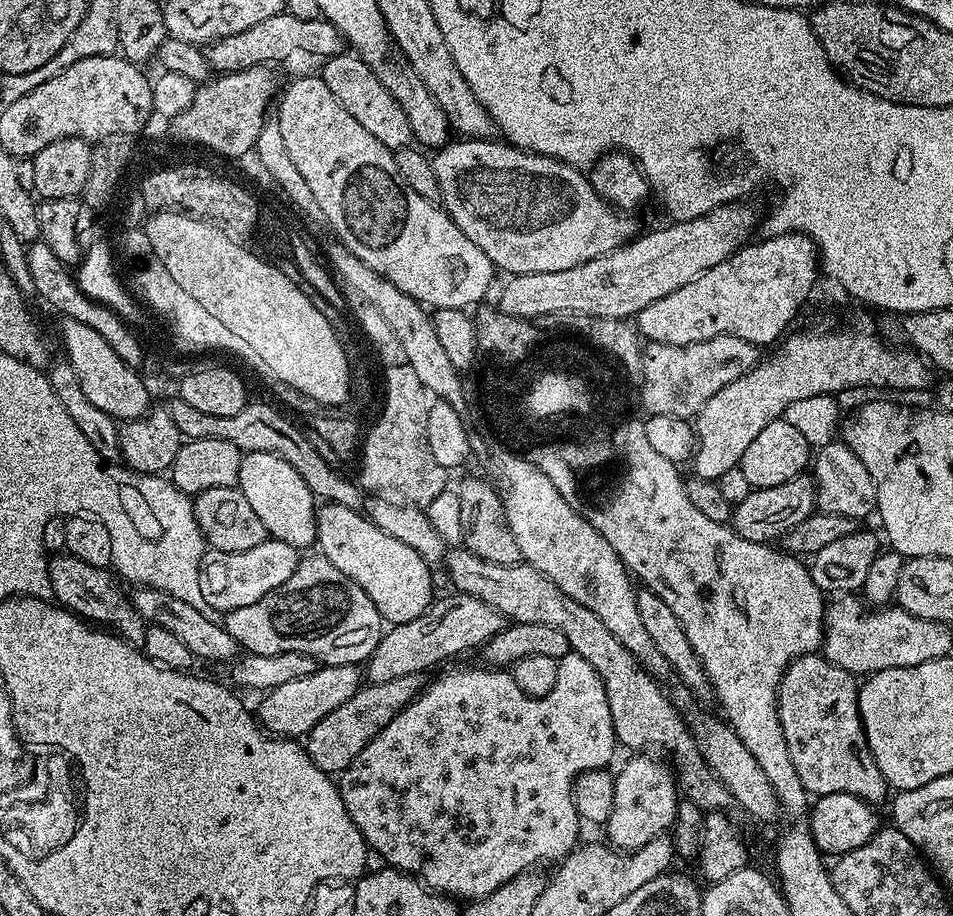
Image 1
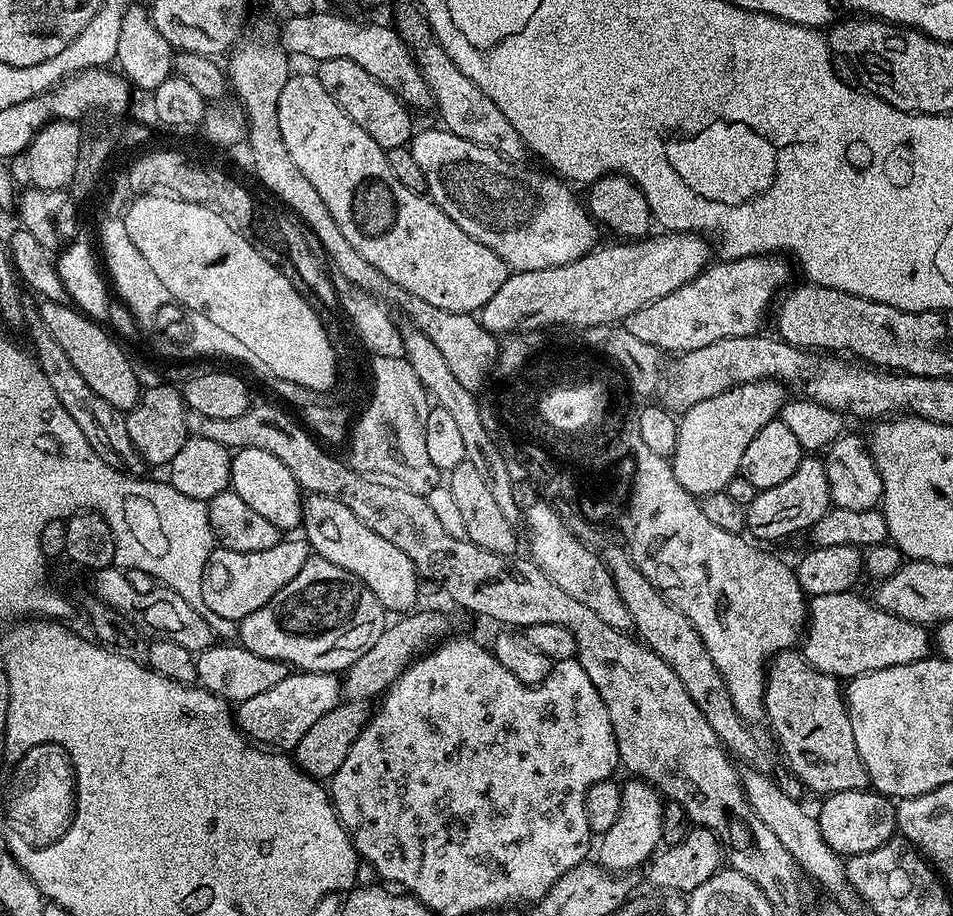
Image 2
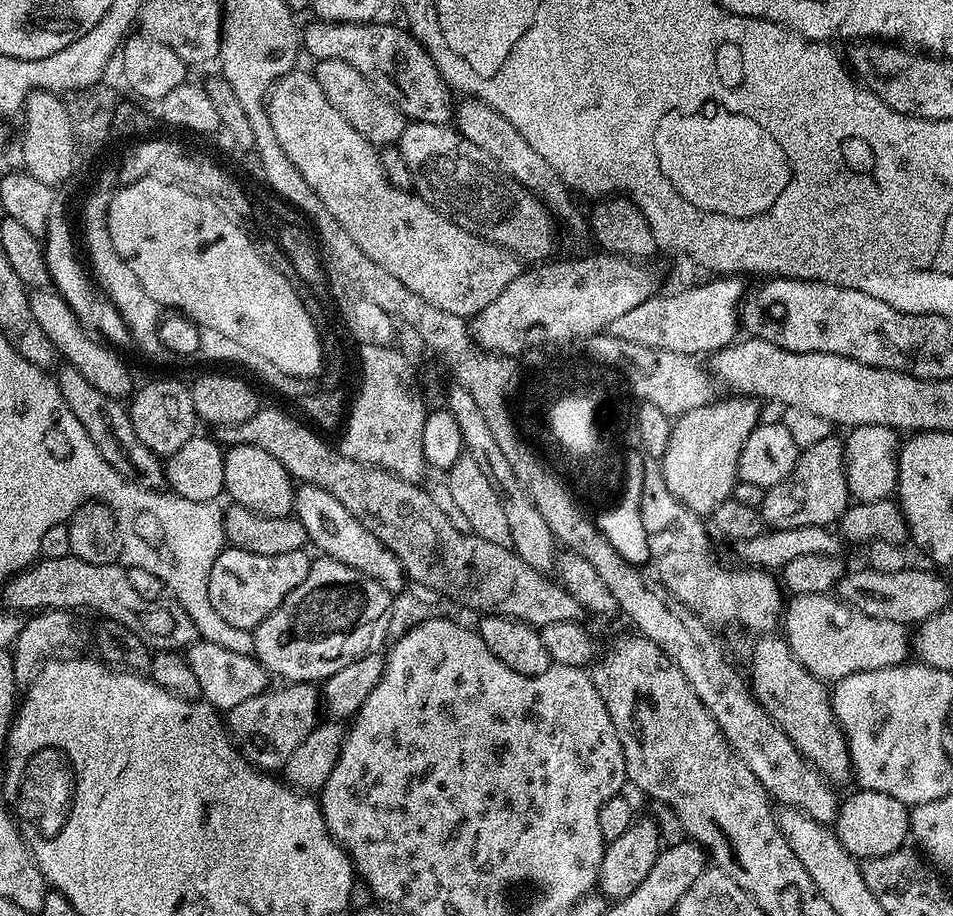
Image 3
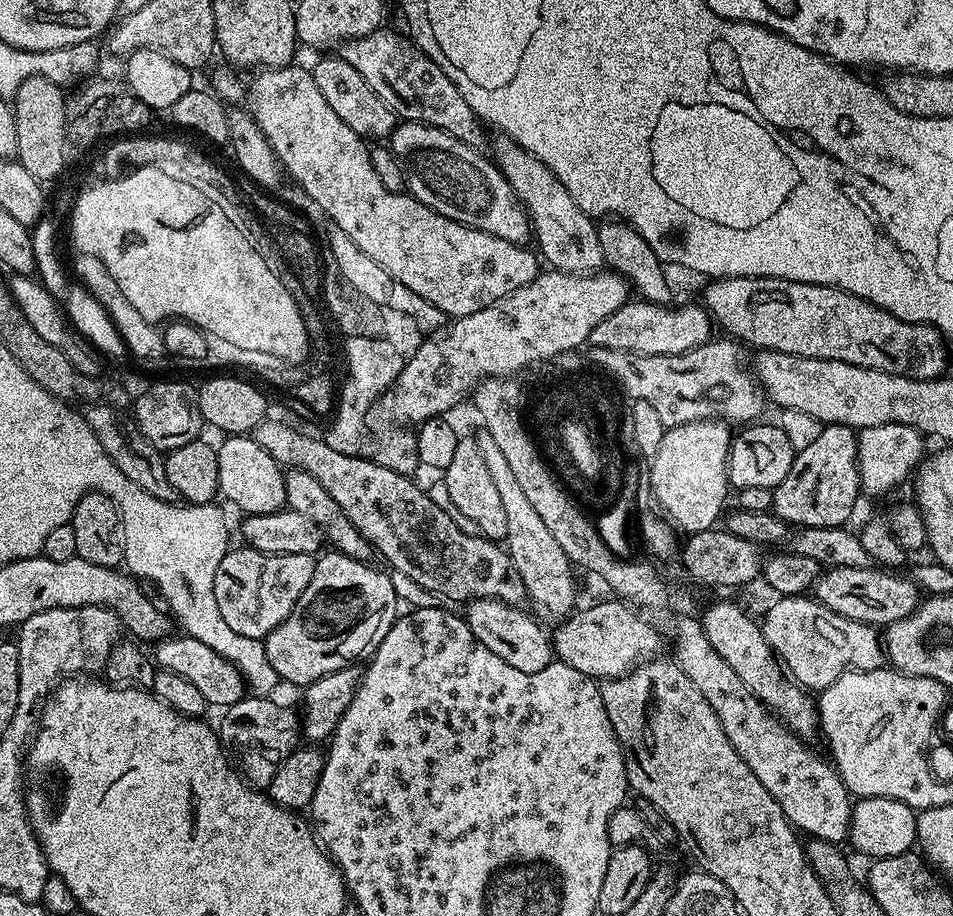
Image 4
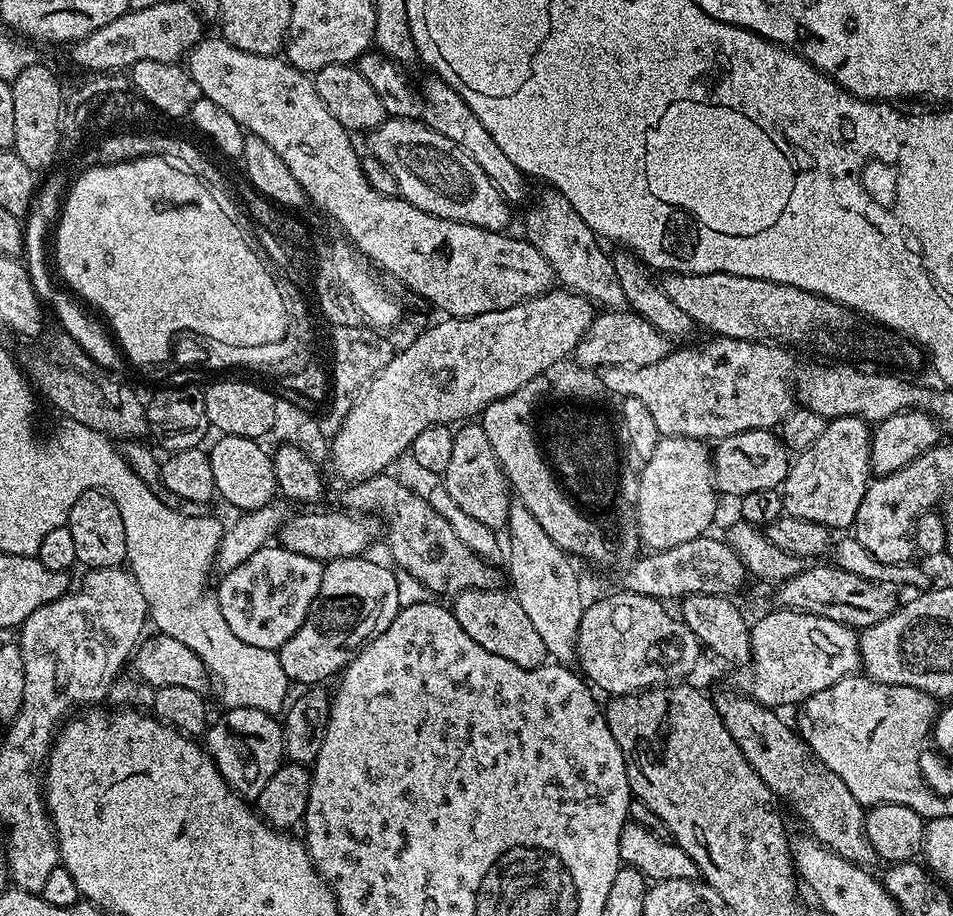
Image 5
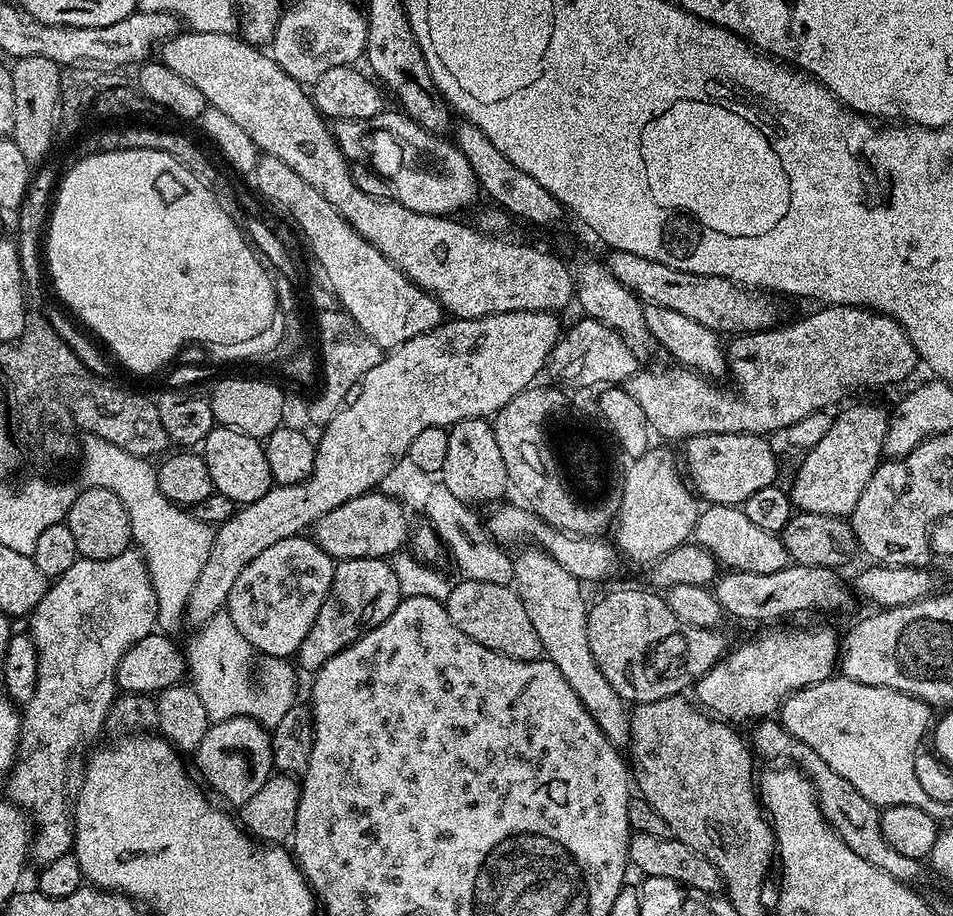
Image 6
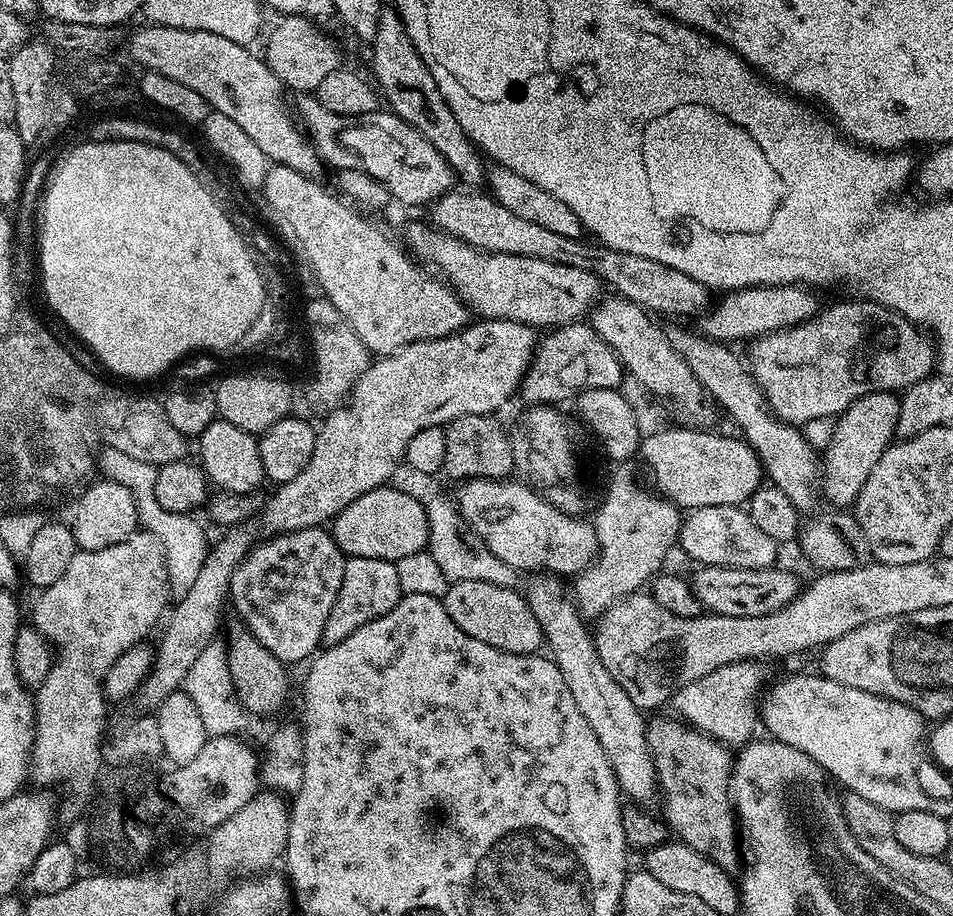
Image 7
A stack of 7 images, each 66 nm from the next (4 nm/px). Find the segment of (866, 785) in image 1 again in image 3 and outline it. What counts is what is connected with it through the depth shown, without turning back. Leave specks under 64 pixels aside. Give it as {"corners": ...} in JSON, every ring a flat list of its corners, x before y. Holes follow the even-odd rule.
{"corners":[[764,634,752,644,752,653,748,656,748,668,752,671,752,680,750,676,750,691,755,696,756,701,764,707,766,714,770,714,770,718,774,723,784,731,786,738,790,738,790,742,794,744,798,750,798,754,808,761,812,767,822,773,825,780,833,786,841,786,847,780,853,779,852,759,848,753,848,743,844,737,844,732,840,729,840,724,836,720,836,715,832,712,832,698,830,688,825,681,812,676,810,670,806,670,802,666,802,662,798,662,794,658,794,654,788,648,787,640,777,638,772,634]]}

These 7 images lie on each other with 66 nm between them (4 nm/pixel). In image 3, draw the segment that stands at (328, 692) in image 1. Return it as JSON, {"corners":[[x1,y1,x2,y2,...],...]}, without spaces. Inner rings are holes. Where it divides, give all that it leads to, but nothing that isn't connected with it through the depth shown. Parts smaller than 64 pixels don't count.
{"corners":[[285,683,284,688,273,687,267,692,241,702,226,713,228,735,248,763,265,772,275,773,283,769,286,758,301,742,306,734,314,730,318,723,316,715,322,712,321,693,315,683]]}

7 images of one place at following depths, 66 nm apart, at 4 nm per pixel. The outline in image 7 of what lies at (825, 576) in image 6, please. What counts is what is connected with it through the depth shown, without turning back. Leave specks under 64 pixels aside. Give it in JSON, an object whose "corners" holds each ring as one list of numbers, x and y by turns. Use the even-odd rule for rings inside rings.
{"corners":[[700,566,690,576,694,594,698,598,701,609,718,616,761,616,774,614,774,610,782,610,802,590,797,573,777,566,762,570,738,570,737,568,717,568]]}

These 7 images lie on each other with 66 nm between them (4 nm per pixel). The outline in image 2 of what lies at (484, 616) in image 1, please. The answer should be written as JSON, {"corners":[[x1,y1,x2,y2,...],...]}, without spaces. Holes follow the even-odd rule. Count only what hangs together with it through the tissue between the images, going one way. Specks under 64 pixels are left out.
{"corners":[[421,610,401,615,395,619,398,621,394,624,389,623,382,632,382,637,374,642,374,646,366,650,366,653,343,673,342,692,346,700,371,701,381,697,408,668,412,660,417,659,431,644,437,643,447,635,446,620,440,613]]}

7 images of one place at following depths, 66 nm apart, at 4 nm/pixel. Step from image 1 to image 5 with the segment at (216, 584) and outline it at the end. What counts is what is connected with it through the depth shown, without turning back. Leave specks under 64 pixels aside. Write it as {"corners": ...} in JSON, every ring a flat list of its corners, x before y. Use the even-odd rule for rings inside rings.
{"corners":[[265,546,250,554,250,558,246,558,240,566,219,577,220,585,217,588,215,585,214,598,222,610,222,618,226,618,231,632,242,638,242,642,250,642,250,646,278,650,302,626,318,594,318,586,322,584,323,569,324,564,321,561,308,558,306,554,296,554,294,550,279,546]]}

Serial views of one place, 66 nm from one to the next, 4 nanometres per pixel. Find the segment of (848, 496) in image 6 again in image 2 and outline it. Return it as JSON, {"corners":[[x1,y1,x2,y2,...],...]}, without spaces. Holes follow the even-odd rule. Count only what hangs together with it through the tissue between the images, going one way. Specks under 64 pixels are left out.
{"corners":[[808,454,801,460,800,468,794,470,790,478,786,478,786,482,778,482,778,486,757,491,754,500,746,507,746,528,749,533,753,532,751,535,757,541,780,540,783,536,794,535,795,532,807,533,814,526,814,522,825,516,831,507,833,503,827,468,819,455]]}

